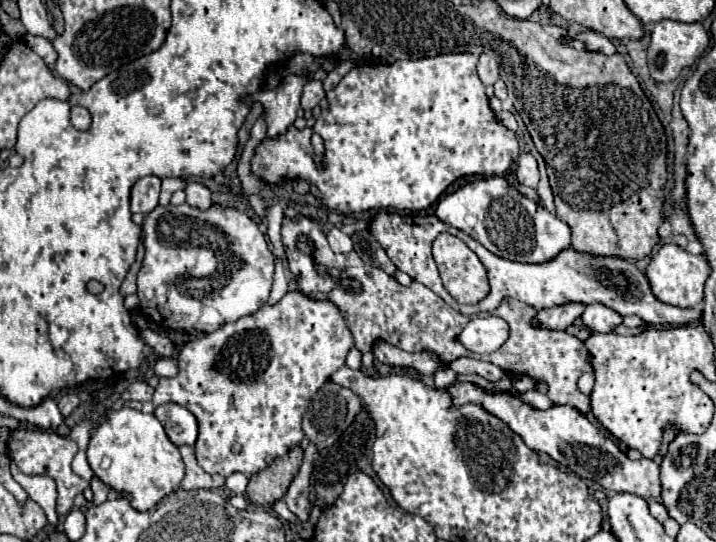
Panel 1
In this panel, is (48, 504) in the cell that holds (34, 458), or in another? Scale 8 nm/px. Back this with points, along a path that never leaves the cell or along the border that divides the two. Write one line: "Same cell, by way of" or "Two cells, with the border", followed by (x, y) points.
Two cells, with the border (11, 460), (13, 460), (16, 463), (16, 466), (21, 470), (21, 473), (37, 476), (51, 476), (51, 479), (54, 479), (56, 481), (57, 504)

